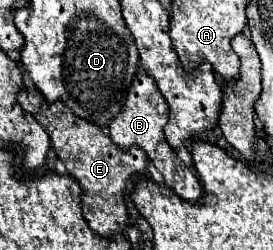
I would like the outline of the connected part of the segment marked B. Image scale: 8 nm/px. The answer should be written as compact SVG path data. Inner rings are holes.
M137 72L131 88L129 88L129 94L127 94L127 100L125 100L125 108L119 116L113 118L111 122L111 140L121 148L121 150L129 150L133 146L139 146L141 150L145 150L145 154L149 156L149 160L155 164L155 168L163 174L165 178L165 184L183 200L187 202L197 202L203 194L203 188L201 188L201 182L199 178L175 156L175 150L167 144L165 136L163 136L163 128L169 120L169 106L165 102L165 98L161 96L161 92L157 90L155 82L151 76L147 76L145 72Z

